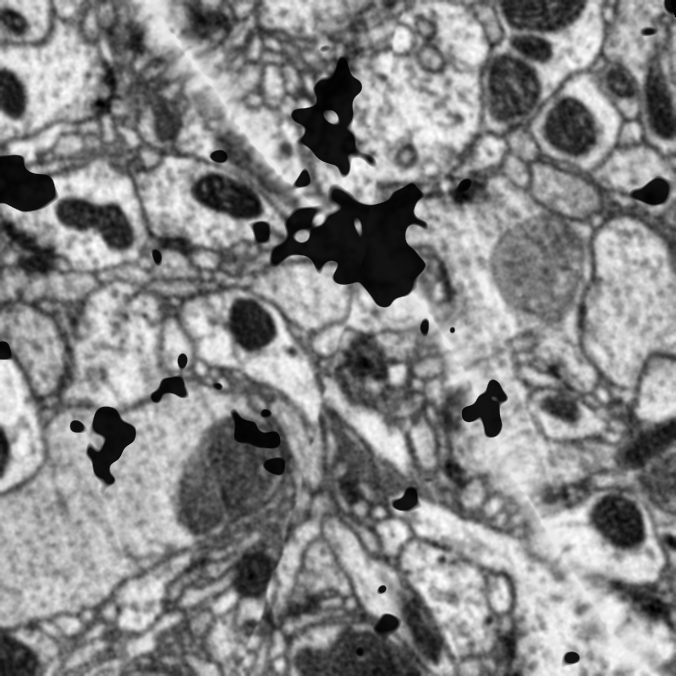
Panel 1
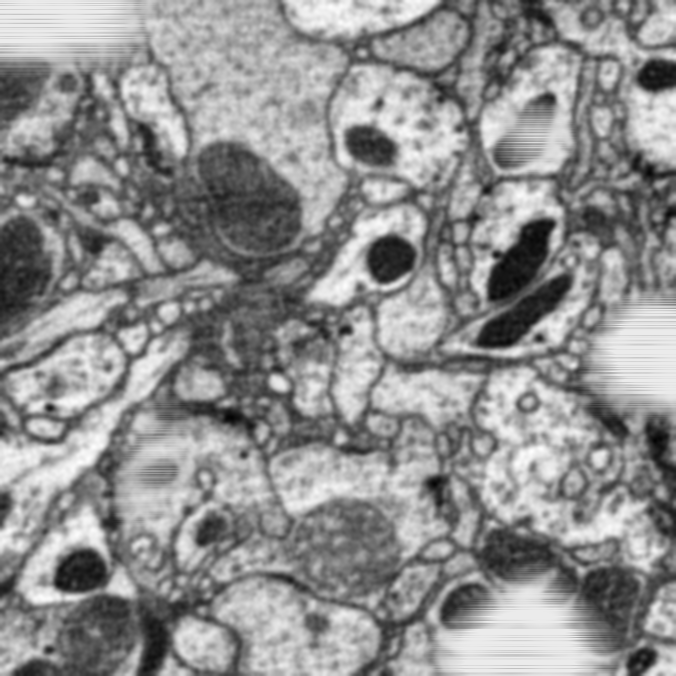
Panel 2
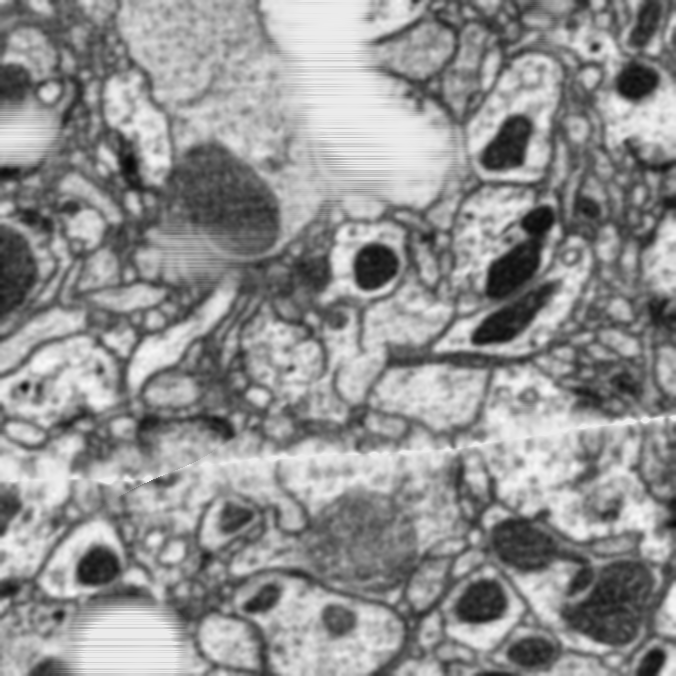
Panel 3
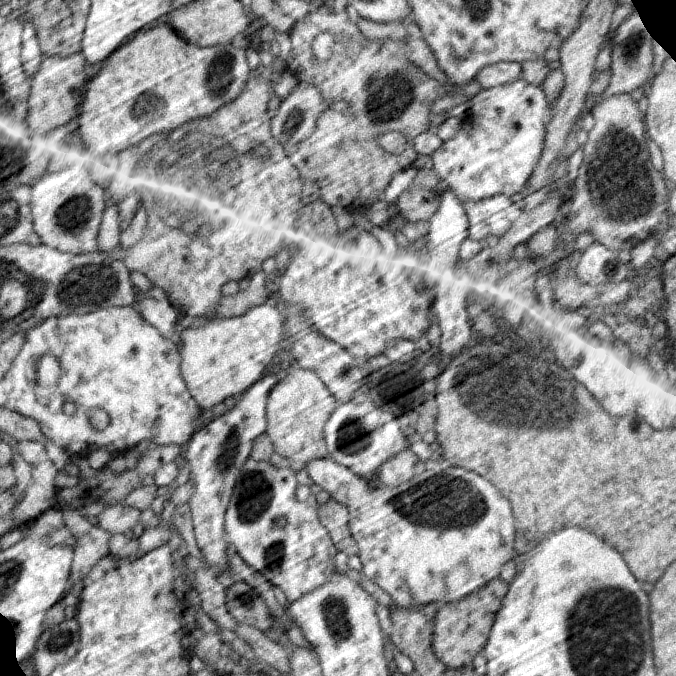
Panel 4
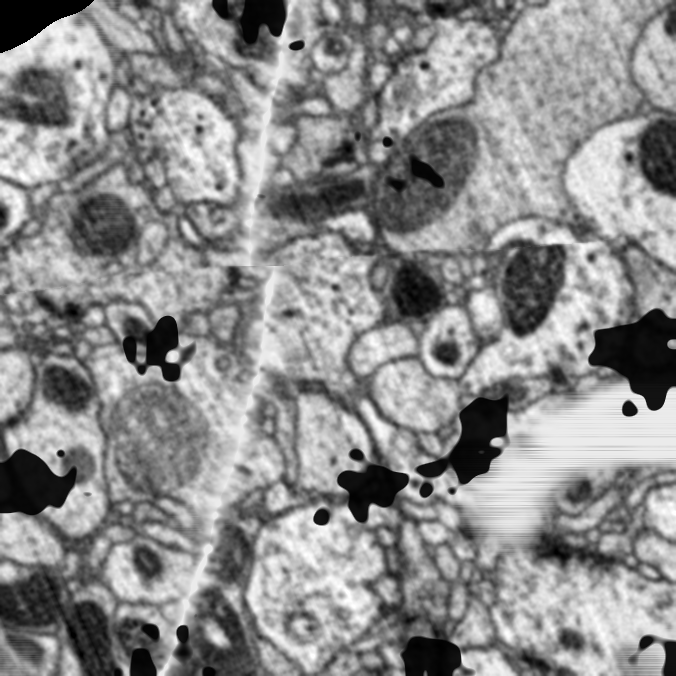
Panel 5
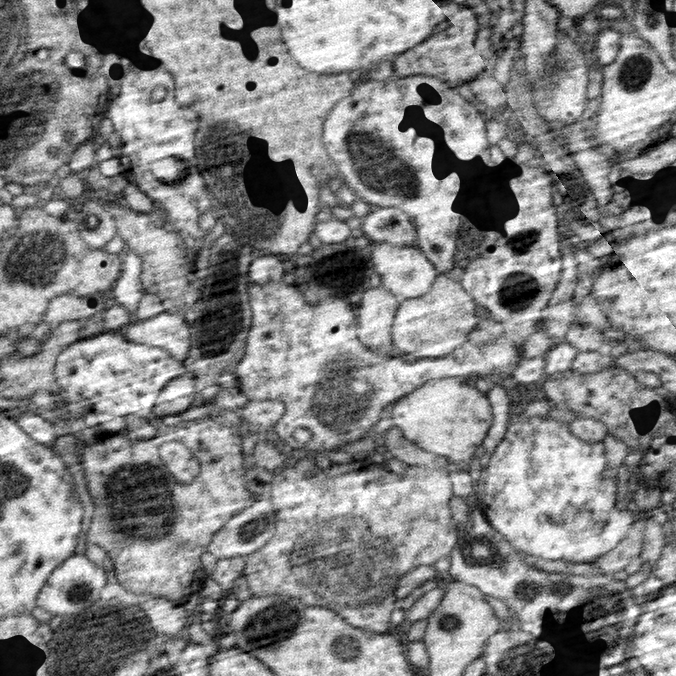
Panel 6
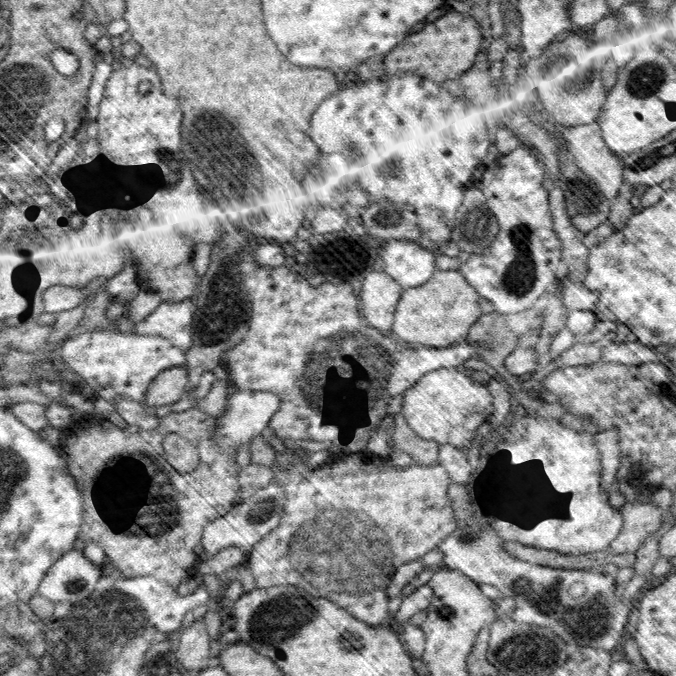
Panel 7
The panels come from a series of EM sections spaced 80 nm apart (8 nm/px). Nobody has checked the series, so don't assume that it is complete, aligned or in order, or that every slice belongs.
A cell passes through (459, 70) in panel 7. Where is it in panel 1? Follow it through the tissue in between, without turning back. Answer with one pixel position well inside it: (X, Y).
(34, 336)

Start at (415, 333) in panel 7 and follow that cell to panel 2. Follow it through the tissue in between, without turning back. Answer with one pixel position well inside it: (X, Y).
(409, 323)

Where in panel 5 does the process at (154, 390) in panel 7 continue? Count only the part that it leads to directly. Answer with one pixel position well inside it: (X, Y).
(199, 215)

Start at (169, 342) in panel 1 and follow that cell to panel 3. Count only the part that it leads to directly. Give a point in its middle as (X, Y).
(364, 206)

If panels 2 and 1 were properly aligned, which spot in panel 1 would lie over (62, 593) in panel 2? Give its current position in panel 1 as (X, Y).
(647, 532)

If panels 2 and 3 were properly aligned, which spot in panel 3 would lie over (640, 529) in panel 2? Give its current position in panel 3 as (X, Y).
(658, 522)

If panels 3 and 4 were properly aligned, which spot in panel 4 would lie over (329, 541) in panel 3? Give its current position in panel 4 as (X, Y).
(213, 161)

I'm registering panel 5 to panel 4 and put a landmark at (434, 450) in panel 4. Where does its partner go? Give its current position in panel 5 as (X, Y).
(483, 272)

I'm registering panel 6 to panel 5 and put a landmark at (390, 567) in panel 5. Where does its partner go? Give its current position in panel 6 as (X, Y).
(576, 414)

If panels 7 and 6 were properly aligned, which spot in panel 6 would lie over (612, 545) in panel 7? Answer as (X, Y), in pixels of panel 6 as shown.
(613, 555)

